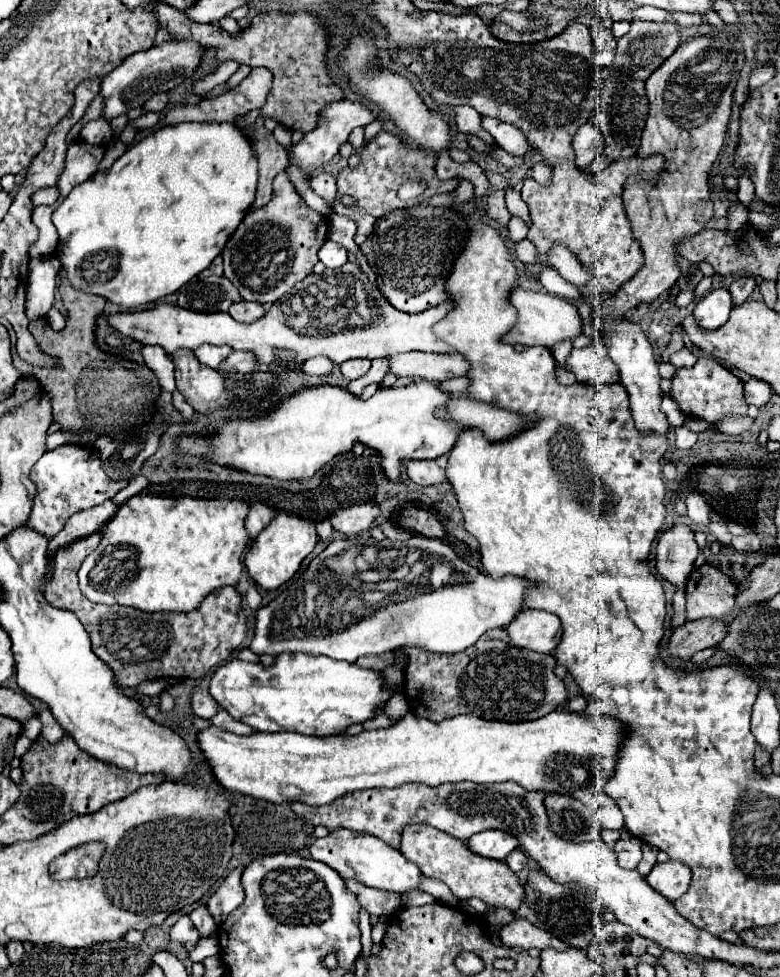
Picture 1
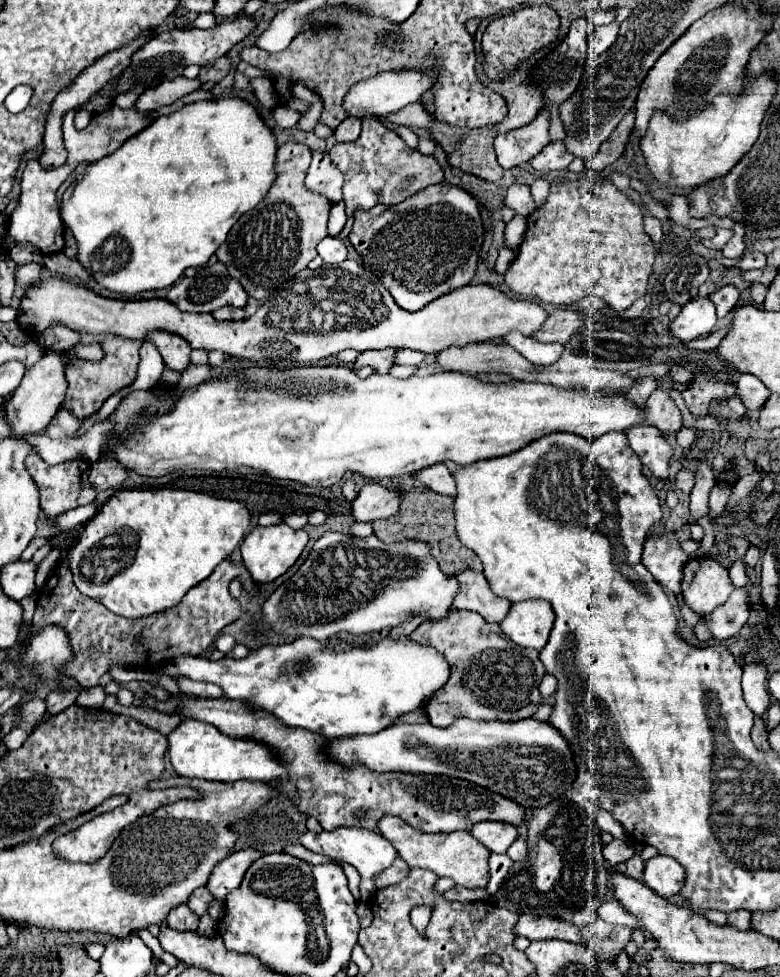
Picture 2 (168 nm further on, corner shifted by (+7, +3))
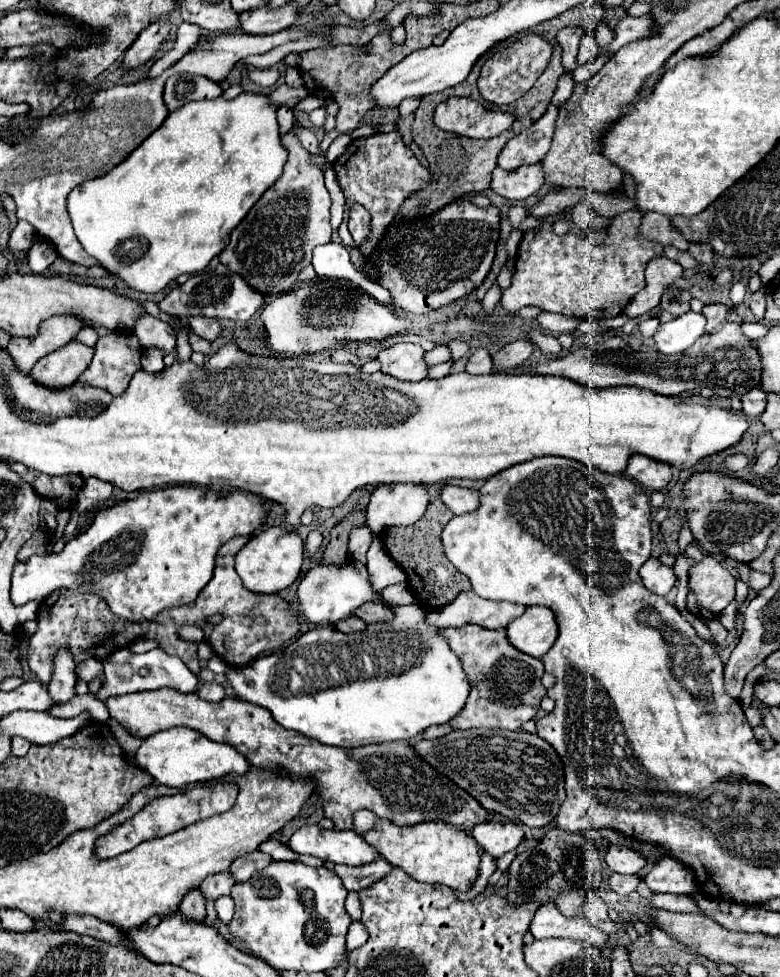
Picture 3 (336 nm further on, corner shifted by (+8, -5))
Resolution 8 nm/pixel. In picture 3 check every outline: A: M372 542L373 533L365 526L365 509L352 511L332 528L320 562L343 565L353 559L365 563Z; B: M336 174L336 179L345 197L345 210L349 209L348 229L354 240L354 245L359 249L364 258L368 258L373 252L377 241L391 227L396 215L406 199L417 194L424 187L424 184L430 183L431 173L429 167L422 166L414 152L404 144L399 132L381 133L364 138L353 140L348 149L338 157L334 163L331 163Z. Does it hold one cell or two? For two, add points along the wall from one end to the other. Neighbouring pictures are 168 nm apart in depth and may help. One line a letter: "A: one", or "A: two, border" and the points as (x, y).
A: two, border (364, 525), (358, 525), (349, 532), (347, 540), (349, 558)
B: two, border (348, 208), (353, 203), (359, 203), (370, 217), (372, 230), (359, 249)

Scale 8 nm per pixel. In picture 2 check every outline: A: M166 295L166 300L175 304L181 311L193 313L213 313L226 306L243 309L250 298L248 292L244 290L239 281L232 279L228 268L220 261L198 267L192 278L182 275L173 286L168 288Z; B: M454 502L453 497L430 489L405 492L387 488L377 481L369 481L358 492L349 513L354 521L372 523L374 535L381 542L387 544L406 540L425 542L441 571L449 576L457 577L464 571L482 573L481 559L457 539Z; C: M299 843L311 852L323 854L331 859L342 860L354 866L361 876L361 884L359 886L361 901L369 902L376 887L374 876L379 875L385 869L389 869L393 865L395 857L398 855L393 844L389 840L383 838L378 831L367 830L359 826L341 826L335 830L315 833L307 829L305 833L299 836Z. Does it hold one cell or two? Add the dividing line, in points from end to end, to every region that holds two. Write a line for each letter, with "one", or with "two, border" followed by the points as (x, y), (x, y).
A: one
B: two, border (401, 491), (401, 502), (398, 511), (388, 517), (376, 519), (372, 523)
C: one

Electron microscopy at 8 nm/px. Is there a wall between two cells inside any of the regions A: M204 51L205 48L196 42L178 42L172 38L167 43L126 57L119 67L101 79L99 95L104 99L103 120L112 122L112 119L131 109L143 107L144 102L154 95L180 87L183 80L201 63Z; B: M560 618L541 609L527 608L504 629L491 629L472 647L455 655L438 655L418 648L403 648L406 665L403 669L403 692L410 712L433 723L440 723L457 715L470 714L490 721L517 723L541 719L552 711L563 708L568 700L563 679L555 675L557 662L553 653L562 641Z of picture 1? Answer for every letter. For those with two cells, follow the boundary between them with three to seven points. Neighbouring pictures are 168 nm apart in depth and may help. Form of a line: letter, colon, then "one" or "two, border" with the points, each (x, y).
A: one
B: two, border (506, 628), (505, 631), (508, 638), (515, 646), (551, 654)

